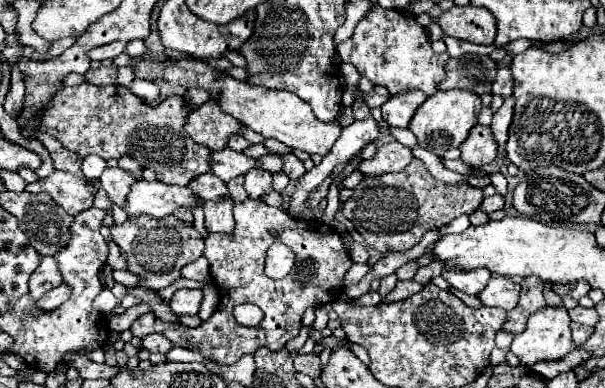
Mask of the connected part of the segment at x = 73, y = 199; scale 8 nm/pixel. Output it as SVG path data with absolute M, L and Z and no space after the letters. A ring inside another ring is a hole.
M55 171L47 179L39 179L35 185L29 185L29 191L37 189L49 193L51 199L55 199L55 203L59 203L69 215L77 215L93 205L95 187L87 179L65 171Z

